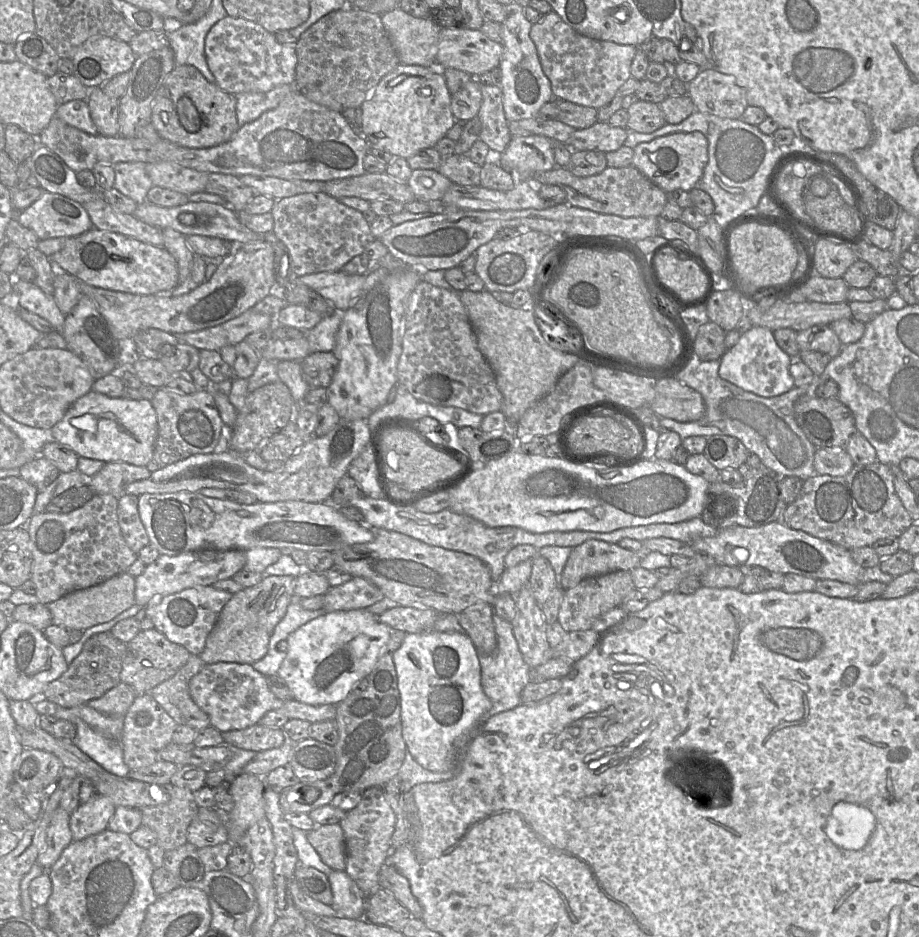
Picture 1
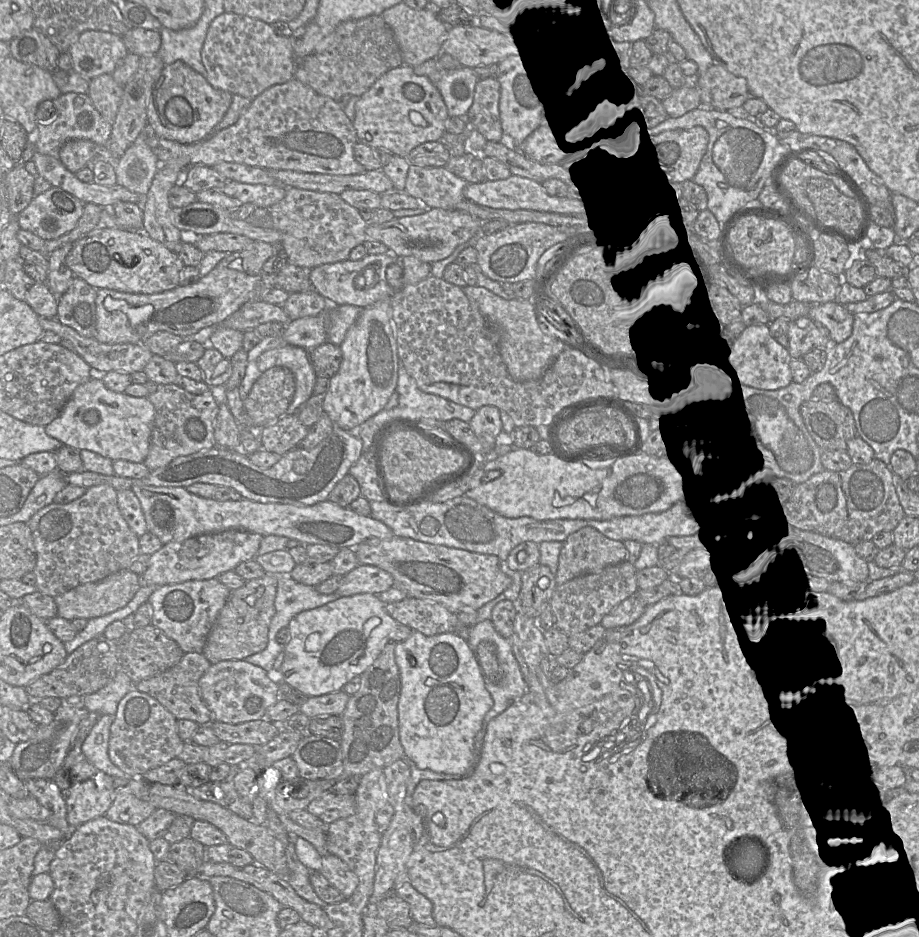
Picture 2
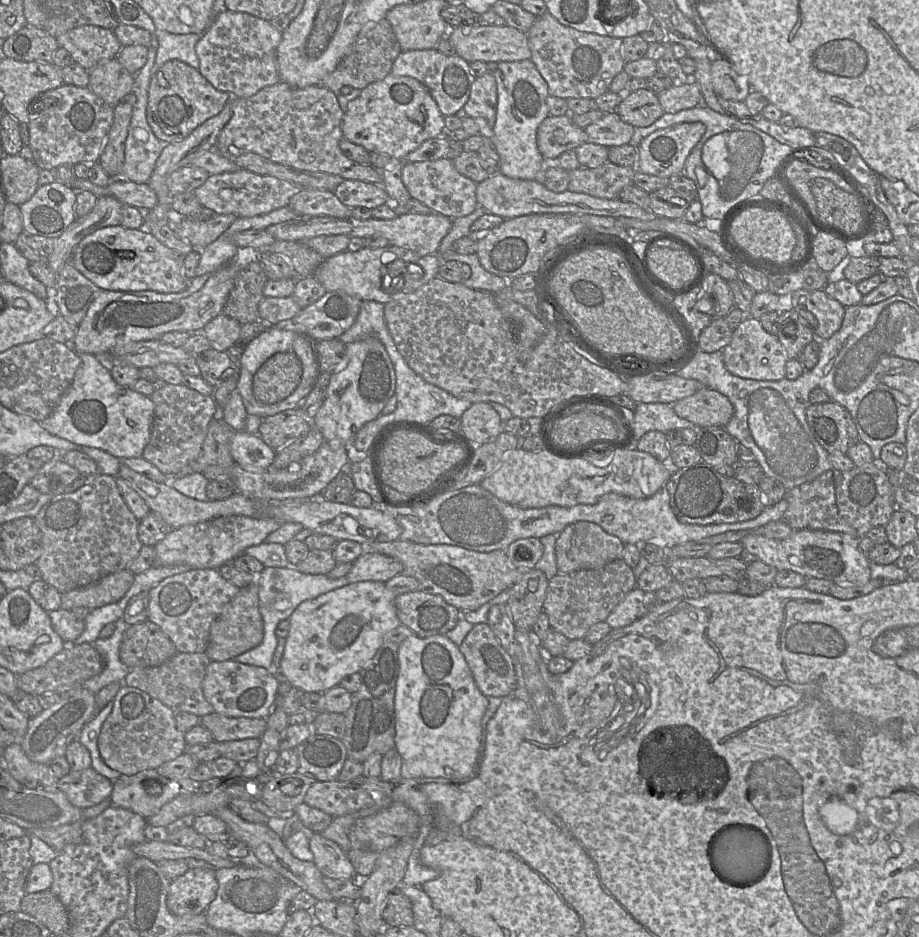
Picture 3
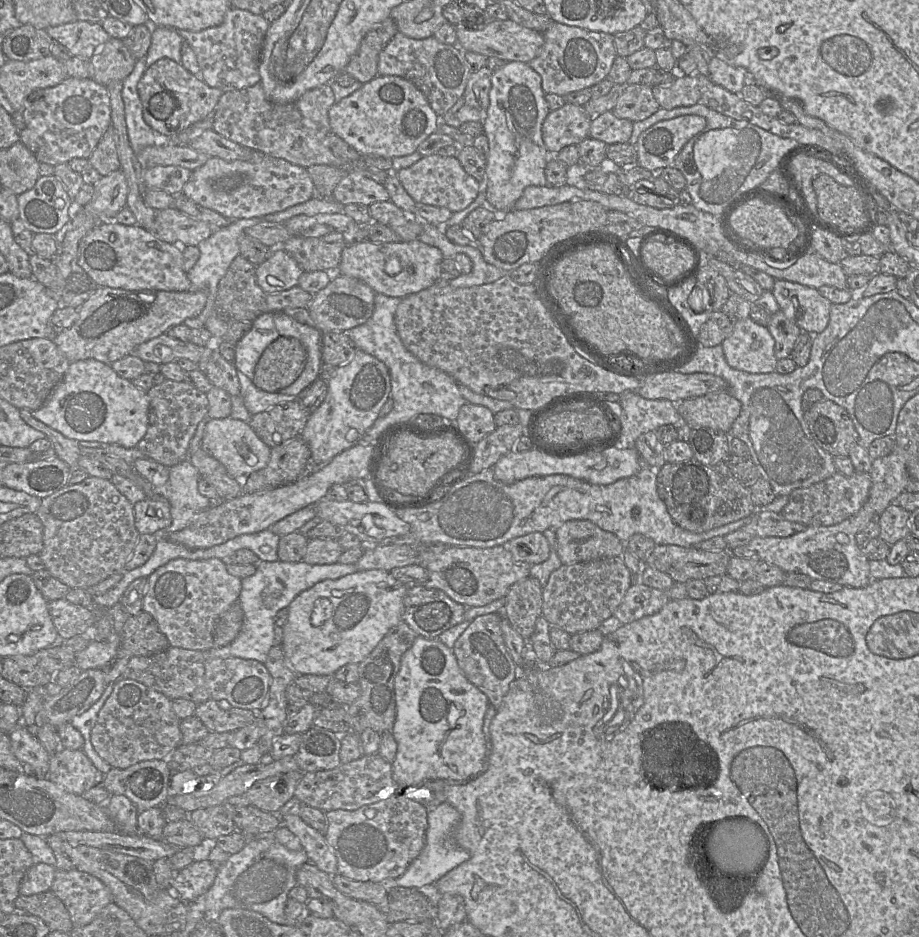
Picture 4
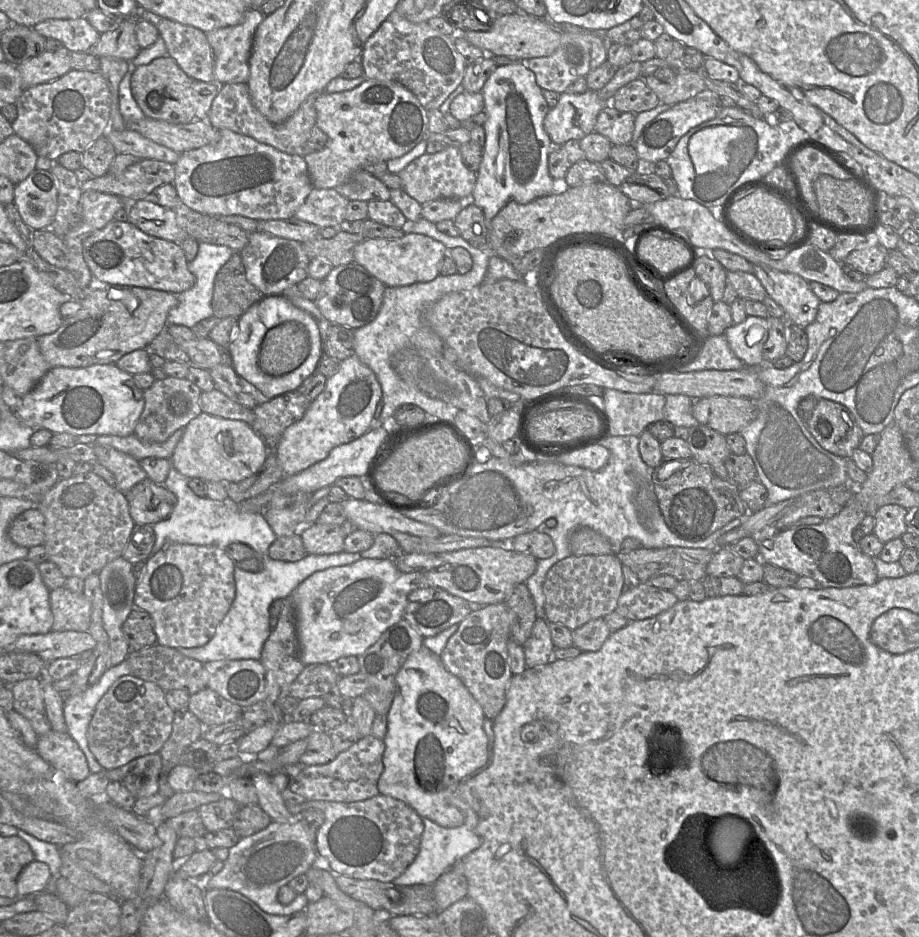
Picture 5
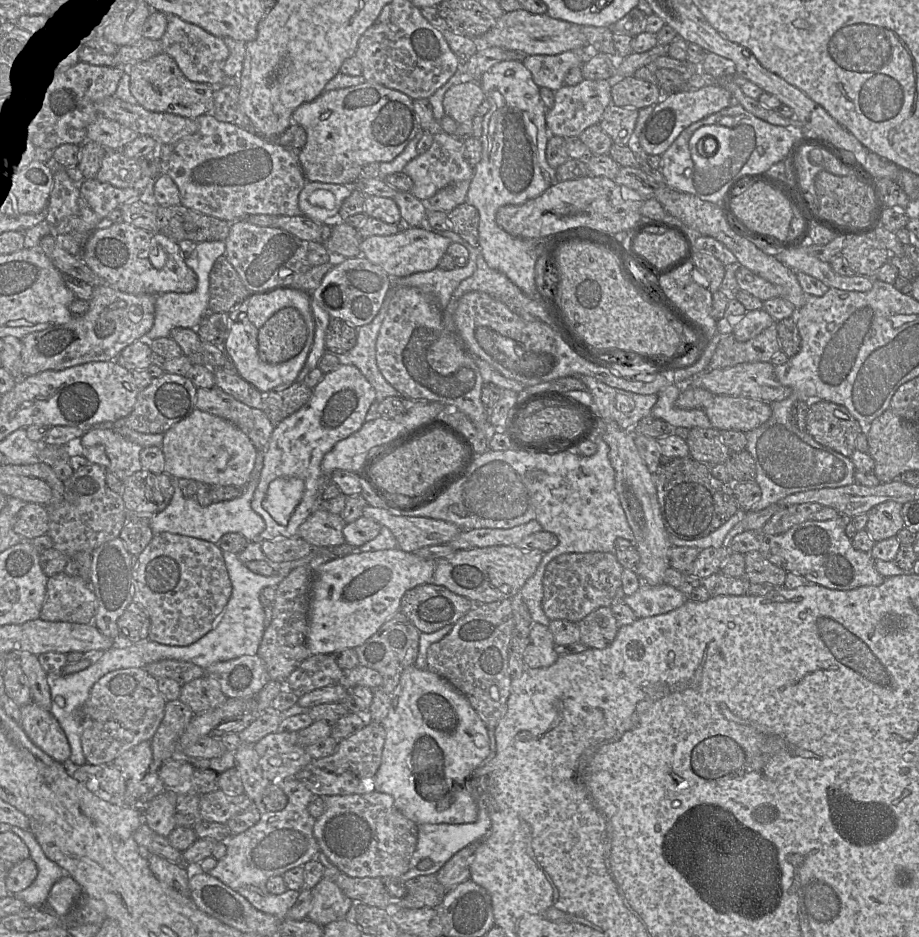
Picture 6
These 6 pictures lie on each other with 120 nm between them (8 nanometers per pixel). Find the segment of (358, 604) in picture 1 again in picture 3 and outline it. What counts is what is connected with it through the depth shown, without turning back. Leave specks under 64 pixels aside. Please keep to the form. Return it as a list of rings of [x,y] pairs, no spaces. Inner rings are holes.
[[[366,550],[357,558],[346,578],[349,583],[360,581],[386,582],[392,577],[403,573],[403,564],[390,556]]]

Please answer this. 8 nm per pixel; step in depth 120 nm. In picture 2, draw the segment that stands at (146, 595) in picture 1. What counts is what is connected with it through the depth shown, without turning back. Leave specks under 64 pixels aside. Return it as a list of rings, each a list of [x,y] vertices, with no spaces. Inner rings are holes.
[[[232,529],[201,534],[182,542],[169,542],[150,556],[149,566],[141,575],[141,584],[164,586],[218,578],[224,572],[235,570],[240,563],[255,559],[263,537],[258,533]]]

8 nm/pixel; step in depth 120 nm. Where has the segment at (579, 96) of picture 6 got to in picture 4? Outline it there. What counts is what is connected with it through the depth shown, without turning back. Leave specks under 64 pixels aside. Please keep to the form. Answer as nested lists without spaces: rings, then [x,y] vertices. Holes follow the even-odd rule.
[[[566,102],[561,108],[550,111],[542,123],[542,139],[546,149],[551,155],[555,155],[565,146],[578,145],[590,137],[591,122],[592,118],[584,106]]]

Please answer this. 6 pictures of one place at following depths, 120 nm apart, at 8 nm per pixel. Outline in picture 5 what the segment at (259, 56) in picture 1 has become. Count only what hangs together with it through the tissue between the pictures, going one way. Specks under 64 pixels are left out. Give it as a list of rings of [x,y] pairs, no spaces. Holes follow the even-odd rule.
[[[259,8],[248,9],[239,24],[206,33],[214,54],[214,83],[247,84],[254,35],[264,18]]]

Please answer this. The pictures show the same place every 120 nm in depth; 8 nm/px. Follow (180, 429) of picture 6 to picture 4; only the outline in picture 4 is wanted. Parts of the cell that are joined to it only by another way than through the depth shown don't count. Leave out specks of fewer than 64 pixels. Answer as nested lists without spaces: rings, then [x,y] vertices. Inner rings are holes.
[[[230,417],[208,421],[201,448],[223,464],[229,475],[237,479],[244,479],[251,473],[265,468],[271,454],[271,448],[257,436],[248,422]]]

